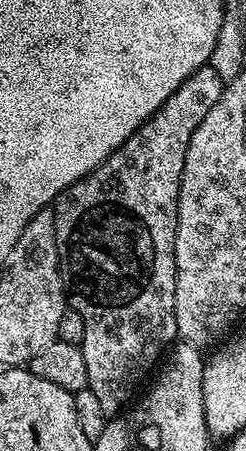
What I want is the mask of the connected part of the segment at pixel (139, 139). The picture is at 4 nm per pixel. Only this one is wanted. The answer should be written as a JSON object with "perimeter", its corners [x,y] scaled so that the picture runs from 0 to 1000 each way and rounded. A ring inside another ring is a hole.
{"perimeter":[[[854,144],[785,160],[691,213],[691,222],[675,222],[667,237],[634,246],[610,266],[593,266],[577,273],[577,277],[524,302],[504,324],[484,324],[411,368],[382,373],[382,381],[366,381],[346,395],[317,399],[285,417],[256,421],[220,450],[211,477],[228,490],[228,548],[236,550],[236,568],[244,570],[244,616],[260,623],[260,650],[268,654],[272,676],[301,692],[317,692],[317,701],[333,701],[333,718],[350,718],[350,745],[333,754],[325,778],[333,780],[333,789],[350,789],[358,863],[382,869],[382,878],[398,887],[415,914],[431,920],[484,920],[492,911],[557,880],[553,863],[561,863],[569,854],[577,854],[573,858],[589,854],[585,836],[593,836],[618,818],[626,818],[622,823],[638,818],[659,787],[720,756],[707,532],[715,530],[715,499],[724,497],[724,435],[732,432],[732,401],[748,388],[756,328],[772,328],[772,302],[789,302],[789,284],[805,284],[805,275],[821,275],[821,264],[837,257],[837,248],[854,248],[854,239],[870,239],[870,231],[886,231],[915,188],[919,180],[911,171]]]}

